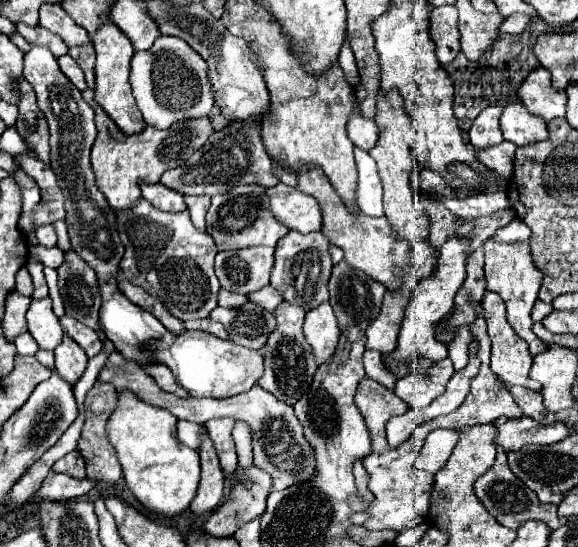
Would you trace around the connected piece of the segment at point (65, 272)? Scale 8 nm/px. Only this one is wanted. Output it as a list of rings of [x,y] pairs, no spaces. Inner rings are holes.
[[[70,250],[66,252],[64,264],[58,268],[58,276],[66,314],[98,332],[100,292],[94,270],[74,250]]]

